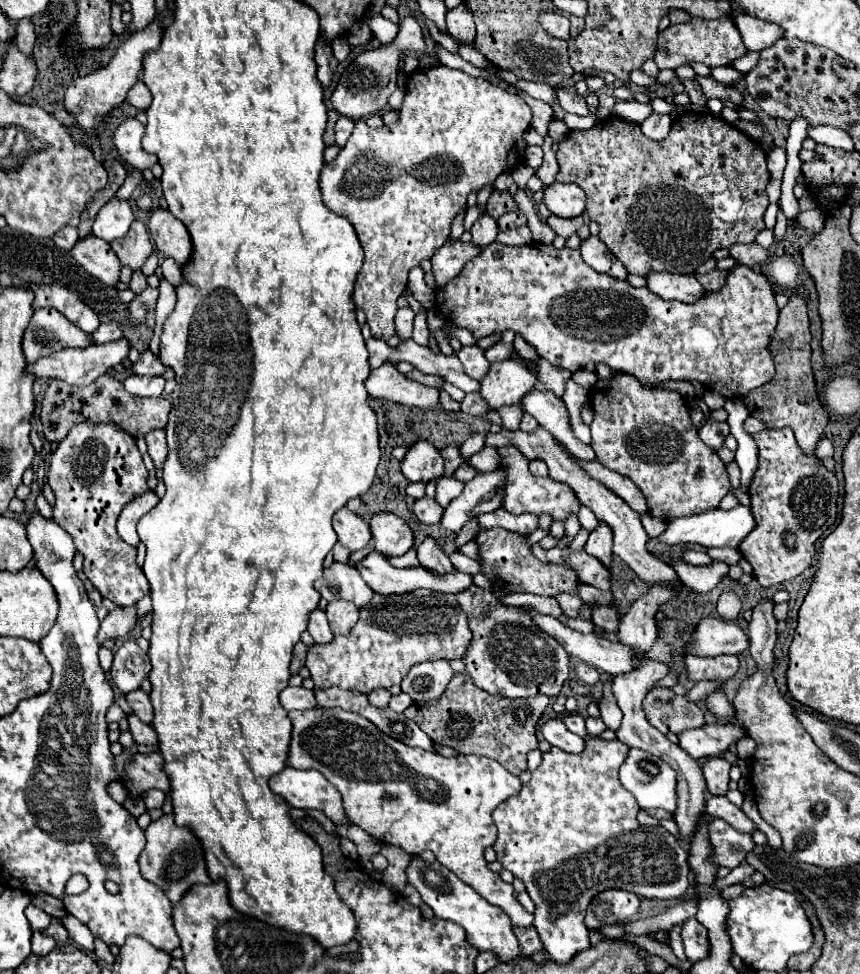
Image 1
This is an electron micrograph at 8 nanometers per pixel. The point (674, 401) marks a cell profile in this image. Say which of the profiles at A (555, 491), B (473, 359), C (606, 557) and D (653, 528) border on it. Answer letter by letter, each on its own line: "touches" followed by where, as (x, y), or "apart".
A: apart
B: apart
C: apart
D: touches (656, 518)

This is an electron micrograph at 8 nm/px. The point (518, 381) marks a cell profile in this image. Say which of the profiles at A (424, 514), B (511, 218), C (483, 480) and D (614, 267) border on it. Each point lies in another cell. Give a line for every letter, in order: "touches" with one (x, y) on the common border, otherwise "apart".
A: apart
B: apart
C: apart
D: apart

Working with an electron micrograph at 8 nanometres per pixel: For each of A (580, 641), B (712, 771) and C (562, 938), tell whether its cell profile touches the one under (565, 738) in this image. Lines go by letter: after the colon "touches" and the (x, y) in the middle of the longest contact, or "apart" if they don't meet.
A: apart
B: apart
C: touches (568, 751)

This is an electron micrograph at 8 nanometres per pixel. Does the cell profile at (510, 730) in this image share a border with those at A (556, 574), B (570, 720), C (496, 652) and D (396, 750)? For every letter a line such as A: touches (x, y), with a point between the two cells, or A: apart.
A: apart
B: apart
C: touches (502, 695)
D: touches (492, 759)

